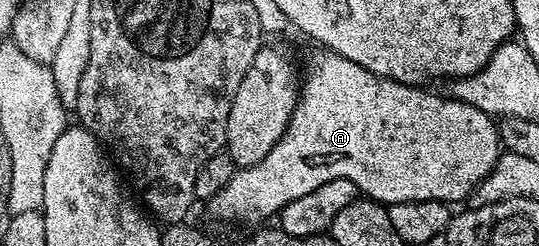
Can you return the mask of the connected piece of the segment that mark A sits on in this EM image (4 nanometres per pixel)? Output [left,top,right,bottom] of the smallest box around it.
[207,48,503,222]

